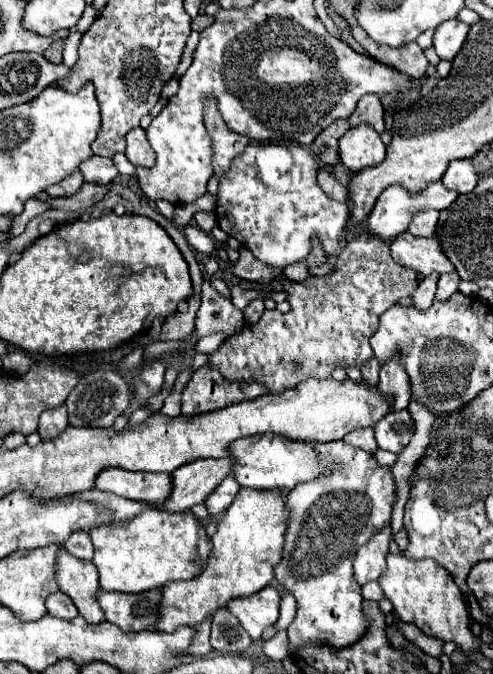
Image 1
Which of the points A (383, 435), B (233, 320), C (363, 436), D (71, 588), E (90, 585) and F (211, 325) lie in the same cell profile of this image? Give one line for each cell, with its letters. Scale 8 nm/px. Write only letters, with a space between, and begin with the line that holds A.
A
B F
C
D E

